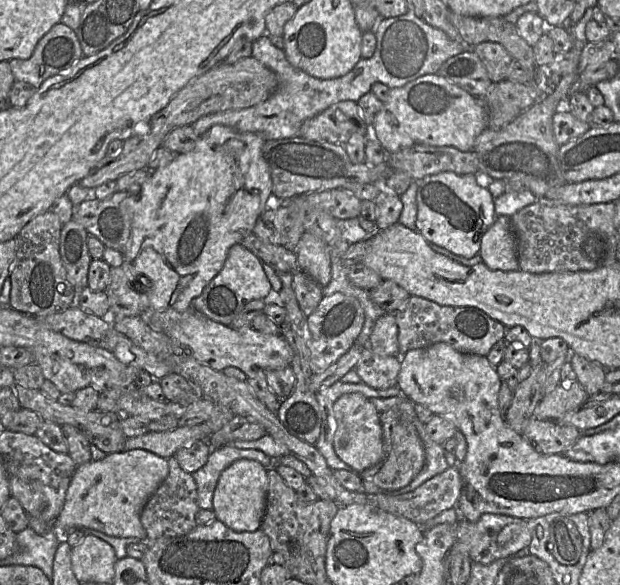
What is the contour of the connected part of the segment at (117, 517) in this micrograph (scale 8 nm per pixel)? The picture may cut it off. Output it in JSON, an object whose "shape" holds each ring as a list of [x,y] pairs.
{"shape":[[[143,449],[109,453],[101,460],[78,465],[67,489],[62,510],[51,524],[51,530],[58,537],[87,528],[112,537],[136,537],[147,541],[140,515],[167,477],[168,471],[165,458]]]}

